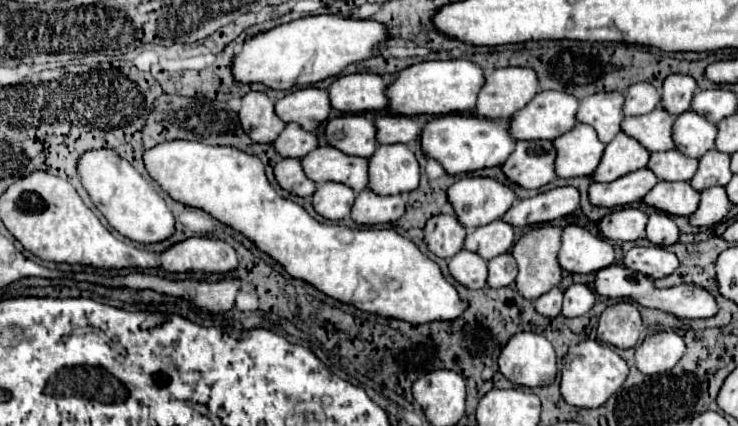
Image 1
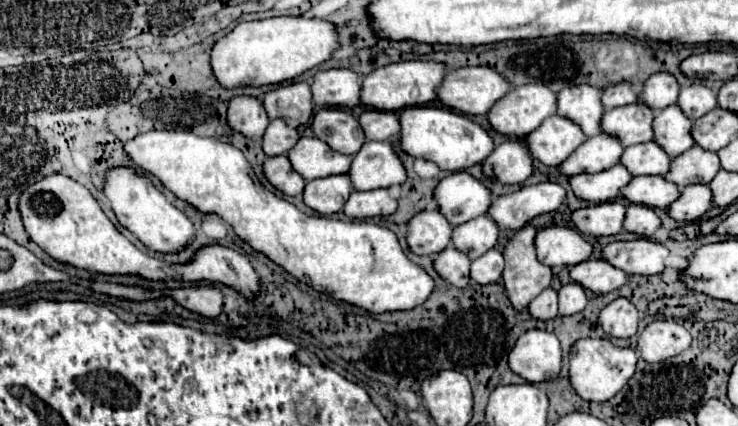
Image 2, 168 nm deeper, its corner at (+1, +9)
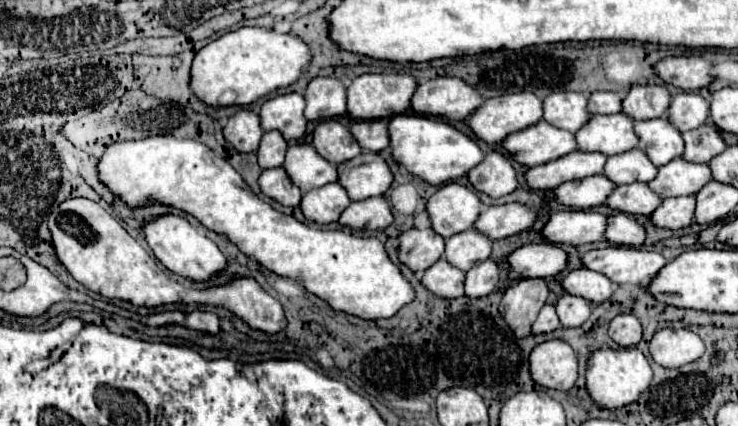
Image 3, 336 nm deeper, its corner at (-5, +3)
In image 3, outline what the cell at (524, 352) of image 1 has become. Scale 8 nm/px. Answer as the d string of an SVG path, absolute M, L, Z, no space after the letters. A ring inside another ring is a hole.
M544 341L530 353L530 375L546 389L568 391L578 377L576 353L566 341Z

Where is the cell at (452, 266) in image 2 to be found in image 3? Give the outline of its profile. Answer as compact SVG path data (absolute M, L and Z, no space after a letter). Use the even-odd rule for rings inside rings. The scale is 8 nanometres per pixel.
M442 257L430 269L424 271L422 283L430 291L434 291L436 295L442 295L446 299L454 299L454 297L462 297L464 295L464 279L466 279L466 273L460 271L458 267L450 265Z

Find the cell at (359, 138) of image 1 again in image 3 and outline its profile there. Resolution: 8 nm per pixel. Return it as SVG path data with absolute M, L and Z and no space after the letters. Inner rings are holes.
M324 119L314 129L314 147L330 163L344 163L362 153L362 147L352 137L350 129L336 119Z

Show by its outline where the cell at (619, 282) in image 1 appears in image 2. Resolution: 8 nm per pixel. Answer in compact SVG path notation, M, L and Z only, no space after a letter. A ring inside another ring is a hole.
M590 259L590 261L582 261L578 265L574 265L570 269L570 279L578 285L582 285L584 289L600 295L600 293L610 293L618 287L622 287L628 279L628 275L616 267L612 267L610 263L606 263L604 259Z

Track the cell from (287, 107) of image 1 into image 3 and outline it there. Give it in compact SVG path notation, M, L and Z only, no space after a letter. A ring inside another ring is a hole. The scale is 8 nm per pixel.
M288 93L268 99L262 105L262 129L264 131L280 131L284 139L300 139L306 131L306 117L304 117L306 99L300 93Z

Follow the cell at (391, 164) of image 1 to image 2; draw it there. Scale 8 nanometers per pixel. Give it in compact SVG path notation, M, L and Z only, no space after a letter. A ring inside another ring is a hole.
M366 141L360 153L352 157L348 177L356 191L370 191L404 183L406 169L390 143Z

